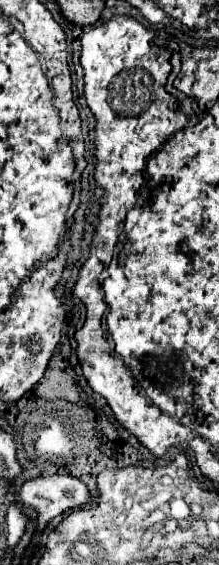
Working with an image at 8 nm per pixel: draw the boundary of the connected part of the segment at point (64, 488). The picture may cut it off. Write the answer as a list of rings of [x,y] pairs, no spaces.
[[[54,475],[26,481],[20,489],[20,501],[38,509],[38,527],[44,529],[64,511],[92,503],[92,495],[80,479],[70,475]]]

